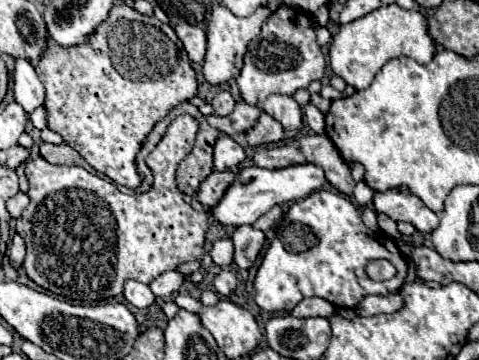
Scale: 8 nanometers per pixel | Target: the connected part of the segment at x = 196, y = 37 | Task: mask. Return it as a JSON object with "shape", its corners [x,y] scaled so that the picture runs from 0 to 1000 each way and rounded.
{"shape":[[[372,67],[367,94],[376,106],[376,117],[384,122],[384,139],[392,150],[392,161],[401,172],[422,178],[426,172],[426,150],[430,150],[430,94],[422,78],[413,72],[397,72],[397,67]]]}

